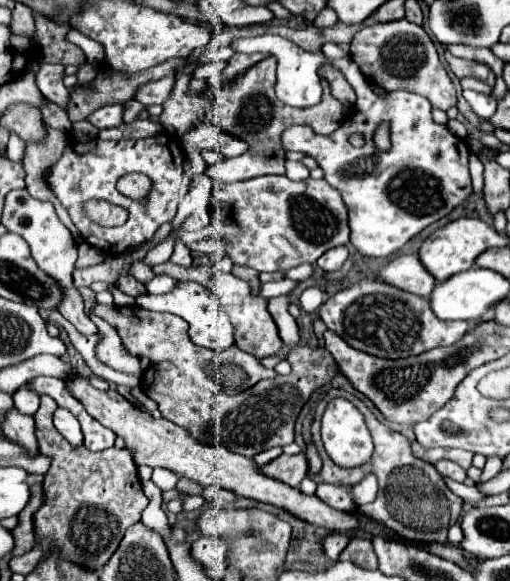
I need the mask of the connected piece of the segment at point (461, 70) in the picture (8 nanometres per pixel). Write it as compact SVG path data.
M444 49L444 57L450 65L450 69L454 71L454 75L458 79L464 79L464 77L476 77L476 79L482 79L482 81L488 81L488 85L494 85L494 73L488 65L484 63L478 63L478 61L470 61L470 59L460 59L460 57L454 57L448 49Z

